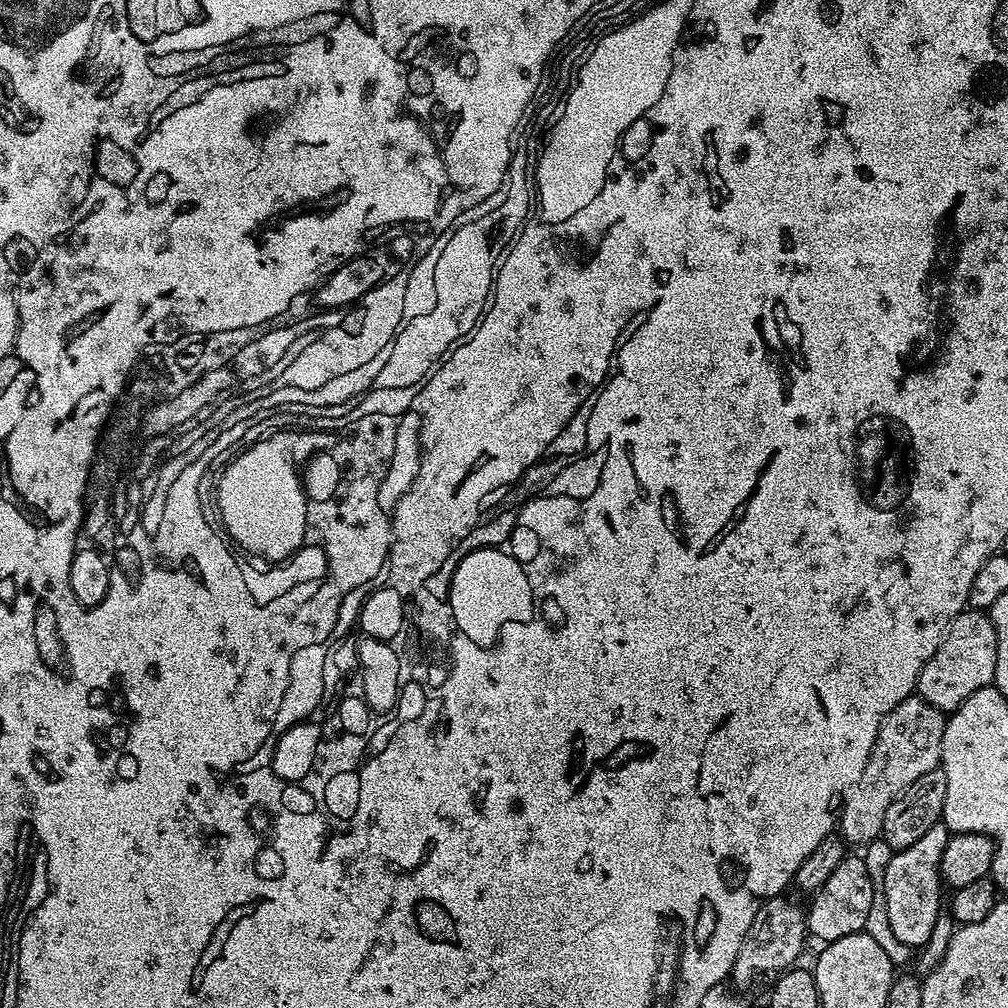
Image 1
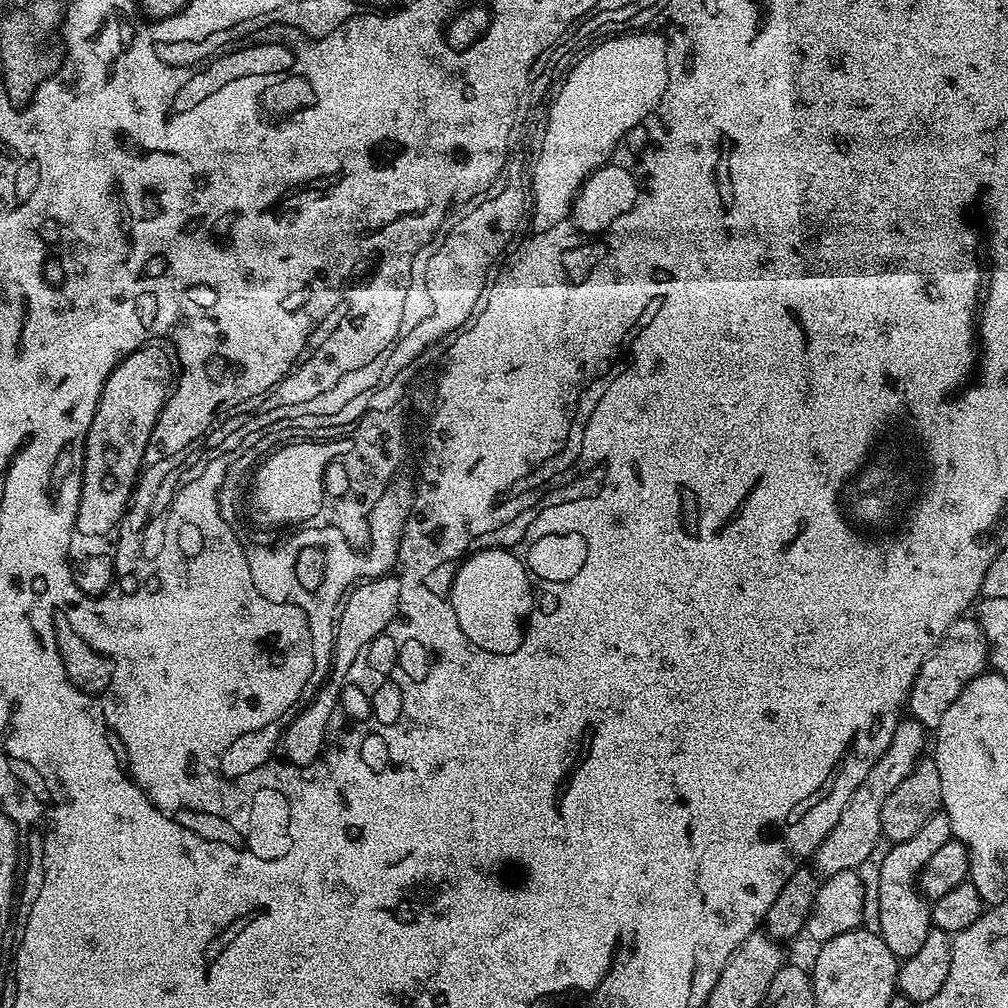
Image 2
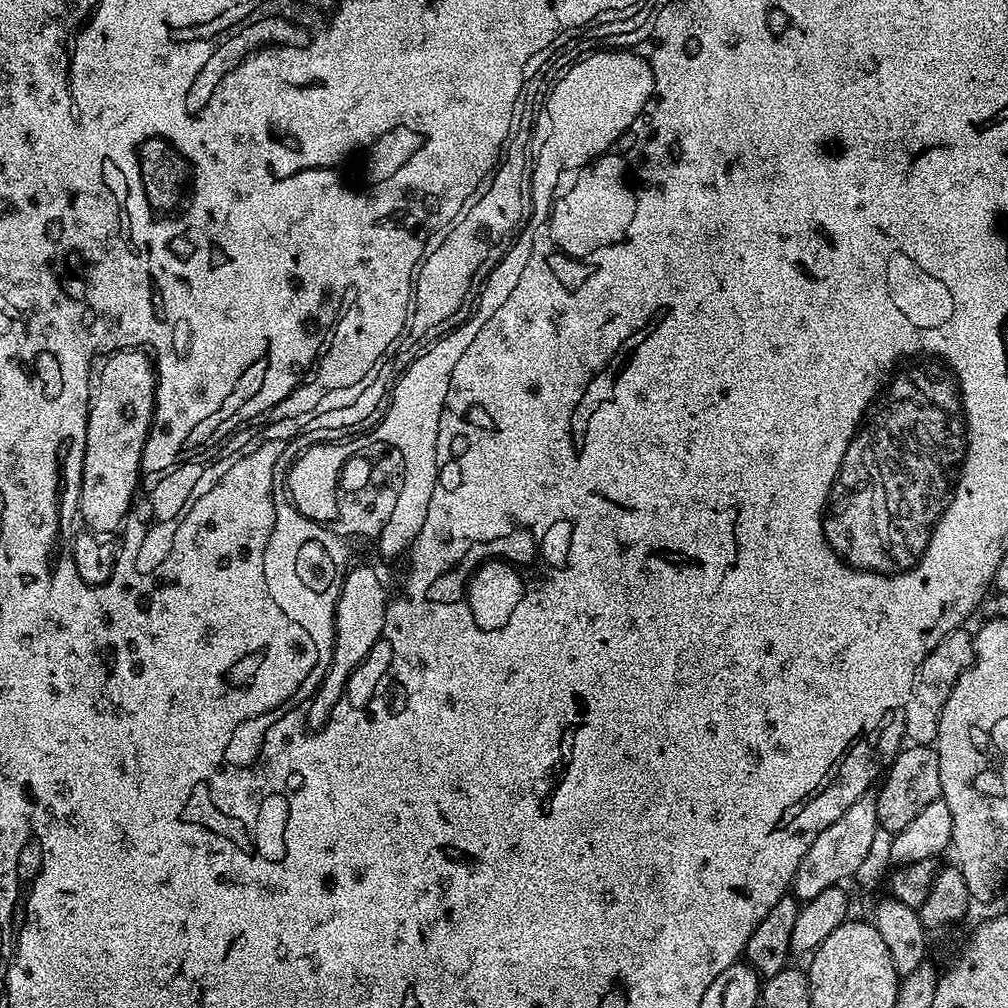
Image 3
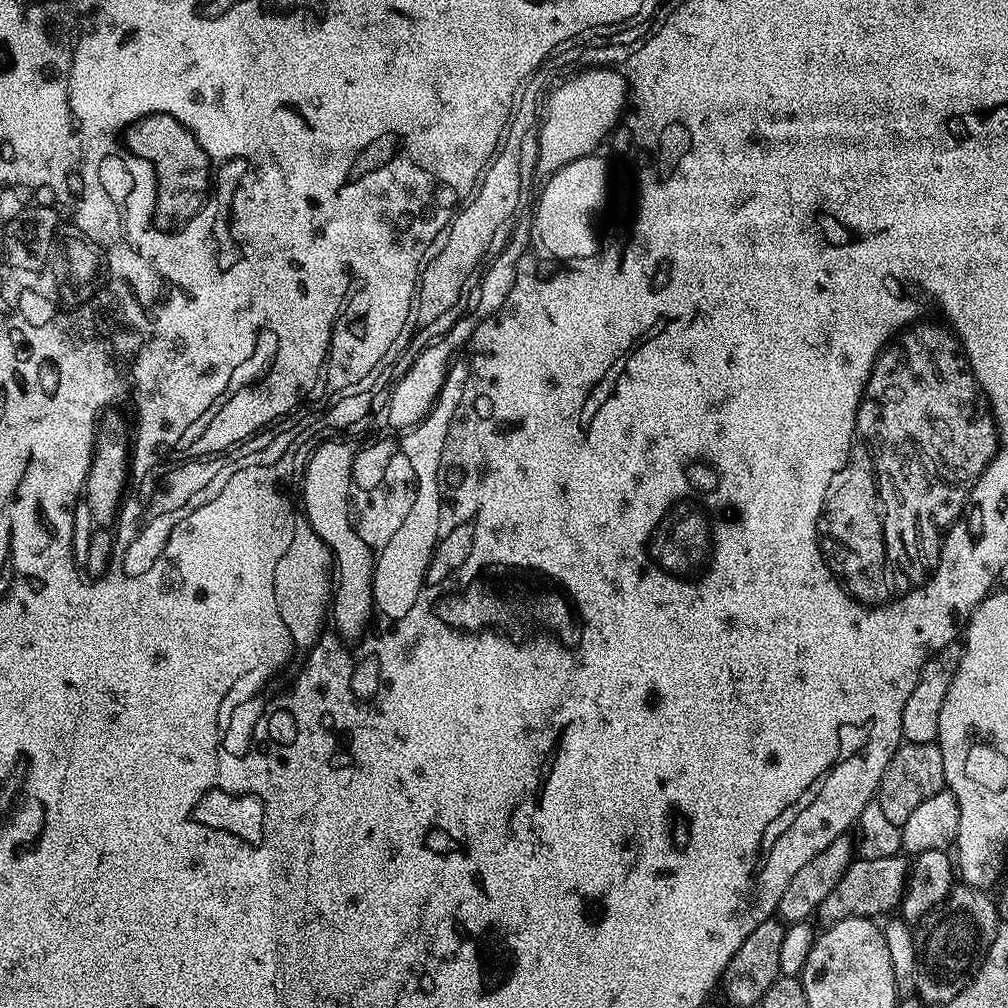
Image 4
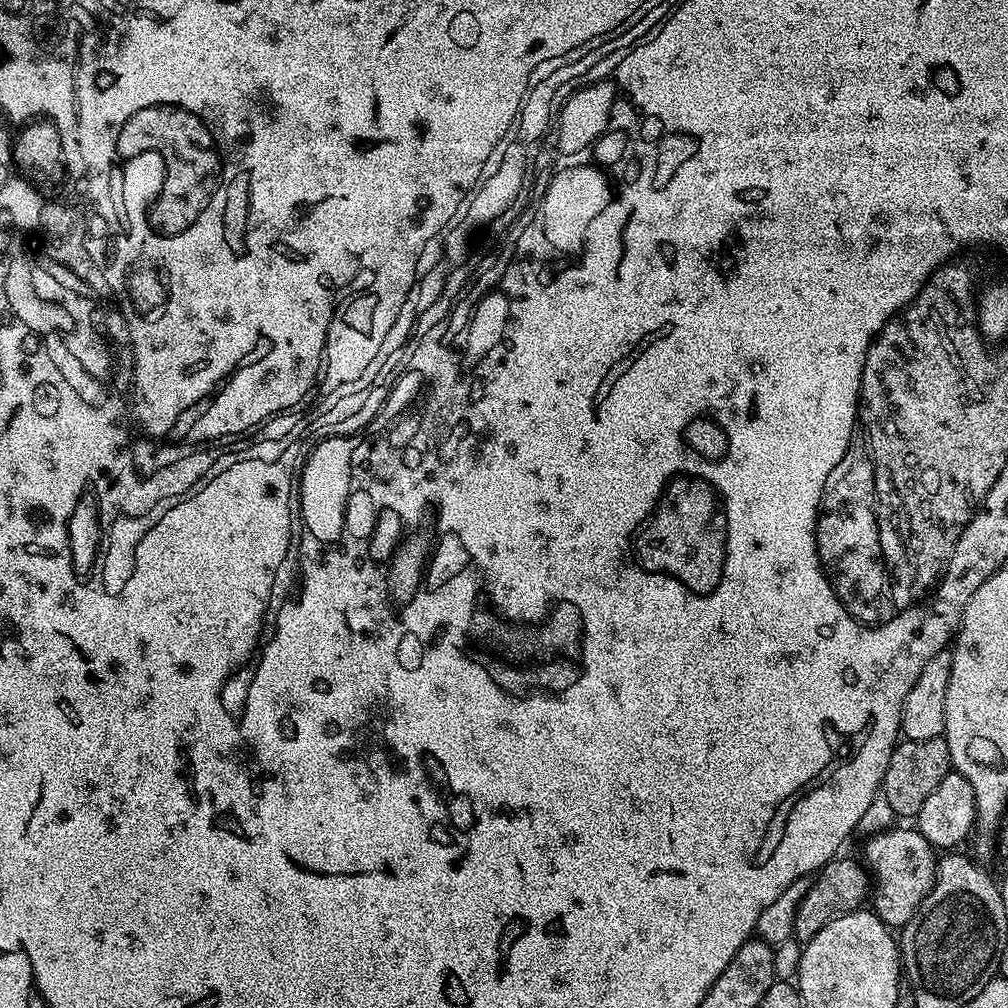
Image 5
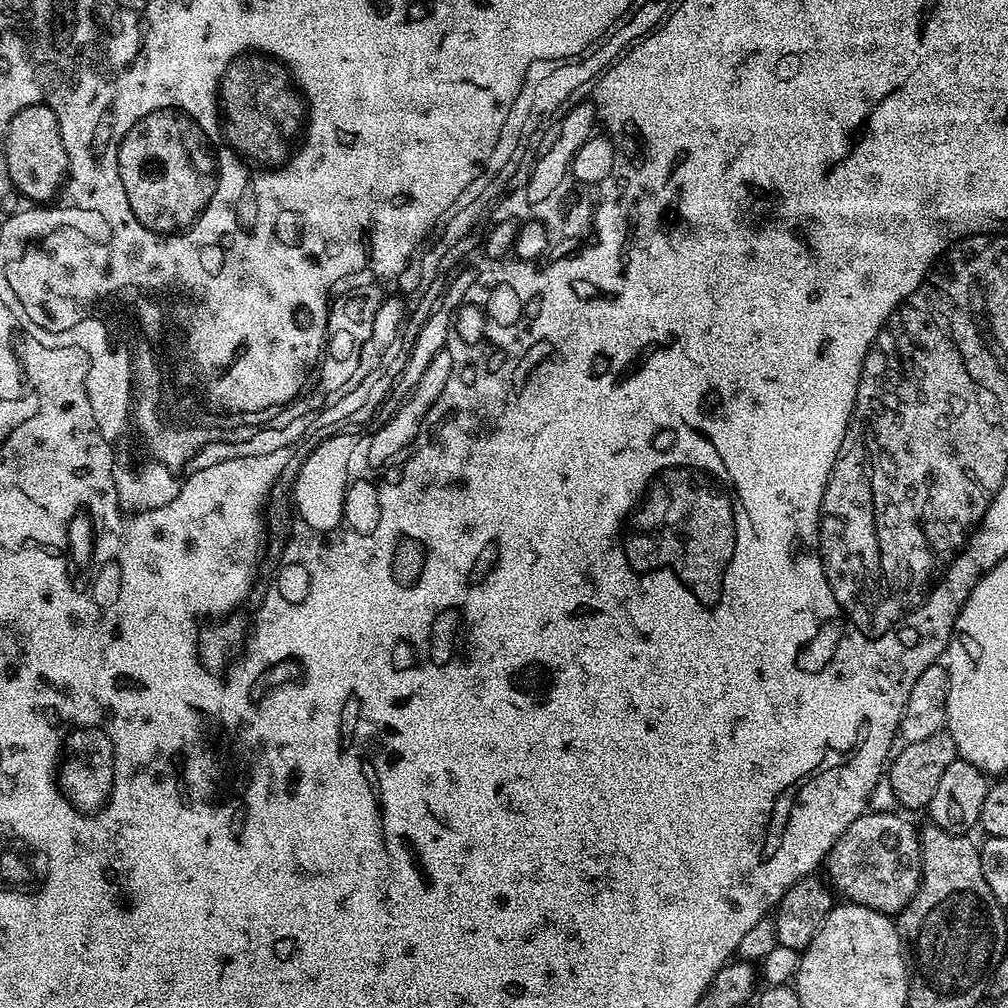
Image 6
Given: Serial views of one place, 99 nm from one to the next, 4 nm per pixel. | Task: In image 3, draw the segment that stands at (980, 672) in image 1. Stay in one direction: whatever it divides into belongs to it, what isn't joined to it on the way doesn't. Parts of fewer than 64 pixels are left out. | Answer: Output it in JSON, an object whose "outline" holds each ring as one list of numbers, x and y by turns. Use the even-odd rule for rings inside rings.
{"outline":[[961,626,955,628,950,634,946,634,946,638,942,638,942,642,938,642,938,646,934,646,934,650,926,654,926,658,922,658,922,666,918,666,914,690,910,690,910,699,906,702,906,714,904,715,904,734,912,744,932,746,936,743,938,718,942,714,942,706,946,706,946,698,950,698,950,690,954,690,954,682,962,678,962,674,969,668,976,656,976,641,973,633,967,632,966,629,967,627]]}

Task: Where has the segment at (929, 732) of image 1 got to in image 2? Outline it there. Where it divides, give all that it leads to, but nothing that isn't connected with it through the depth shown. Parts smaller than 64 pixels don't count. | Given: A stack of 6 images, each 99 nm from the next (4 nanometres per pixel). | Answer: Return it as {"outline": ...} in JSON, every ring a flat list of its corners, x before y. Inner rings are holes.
{"outline":[[901,719,890,746,886,746,882,758,878,758,870,774,866,774,862,786,854,790,850,802,846,802,846,810,842,810,838,822,834,822,834,830,830,830,828,837,817,846,814,853,814,868,817,873,833,876,842,870,858,869,862,866,862,862,869,857,870,850,882,839,882,802,886,802,886,798,894,794,895,788,902,783,902,778,909,776,920,763,925,755,924,736,926,729,916,720]]}

